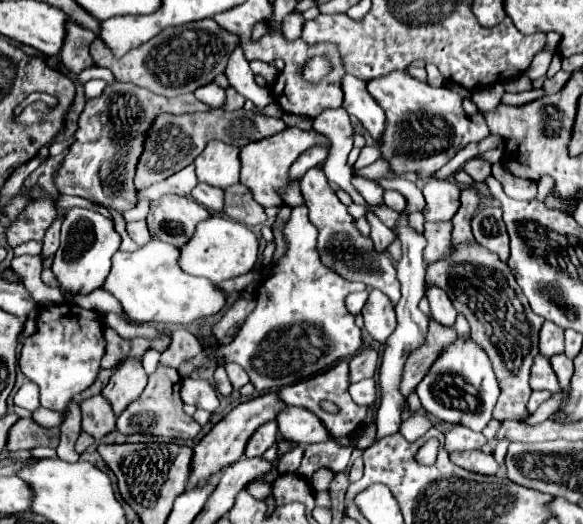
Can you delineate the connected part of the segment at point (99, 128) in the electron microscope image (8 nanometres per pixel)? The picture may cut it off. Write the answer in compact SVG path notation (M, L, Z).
M114 82L104 88L98 98L86 100L86 106L78 118L78 130L74 144L60 162L54 182L60 194L80 196L90 202L126 212L138 204L138 192L134 188L134 174L144 150L144 140L160 114L194 114L210 112L212 108L200 102L194 94L180 94L176 98L158 96L146 88Z

